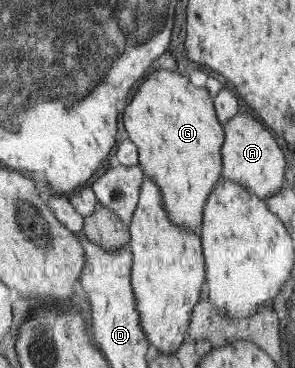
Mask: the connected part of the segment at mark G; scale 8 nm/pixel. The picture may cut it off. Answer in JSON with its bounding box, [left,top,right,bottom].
[124,70,224,234]

